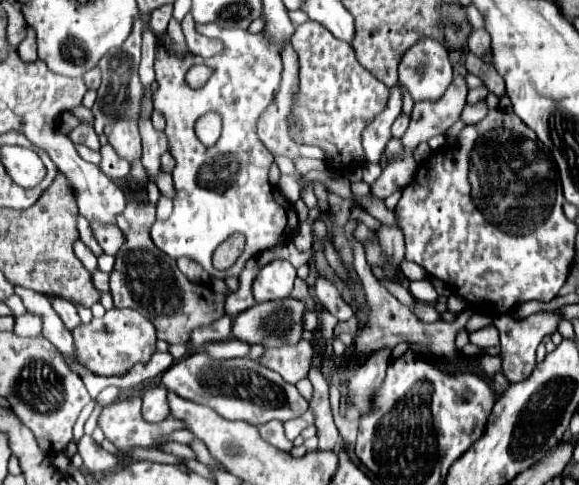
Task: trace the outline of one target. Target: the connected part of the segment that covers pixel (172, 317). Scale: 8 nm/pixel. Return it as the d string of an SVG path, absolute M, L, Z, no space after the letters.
M133 200L127 202L125 212L117 218L117 226L123 230L127 242L121 248L121 252L115 258L115 268L111 272L111 294L113 294L113 304L115 308L133 308L141 314L145 314L145 318L149 322L153 322L155 330L157 330L157 338L165 340L169 344L187 344L189 336L195 328L199 326L211 326L215 320L219 320L225 314L225 294L217 294L211 290L211 286L205 284L193 284L189 282L181 270L177 268L175 260L169 258L165 252L157 250L157 246L153 246L151 240L151 224L155 222L155 206L151 204L137 204Z

